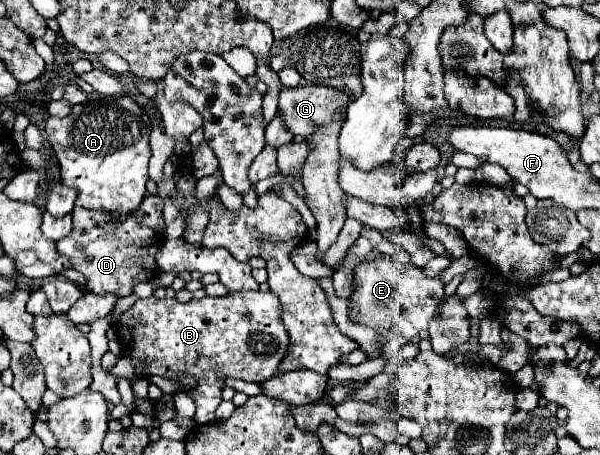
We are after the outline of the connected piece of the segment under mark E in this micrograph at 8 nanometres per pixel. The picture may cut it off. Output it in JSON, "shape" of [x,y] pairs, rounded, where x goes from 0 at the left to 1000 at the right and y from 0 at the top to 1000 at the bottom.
{"shape":[[[653,560],[630,565],[627,574],[620,569],[617,578],[600,578],[590,591],[590,626],[593,631],[583,644],[583,666],[590,679],[597,679],[590,710],[627,727],[627,771],[633,771],[633,785],[643,785],[643,776],[637,776],[643,732],[653,727],[663,705],[677,701],[693,723],[713,723],[713,705],[727,701],[727,675],[737,662],[733,648],[740,648],[740,622],[733,609],[713,609],[703,591],[690,587],[687,578],[673,582]]]}

